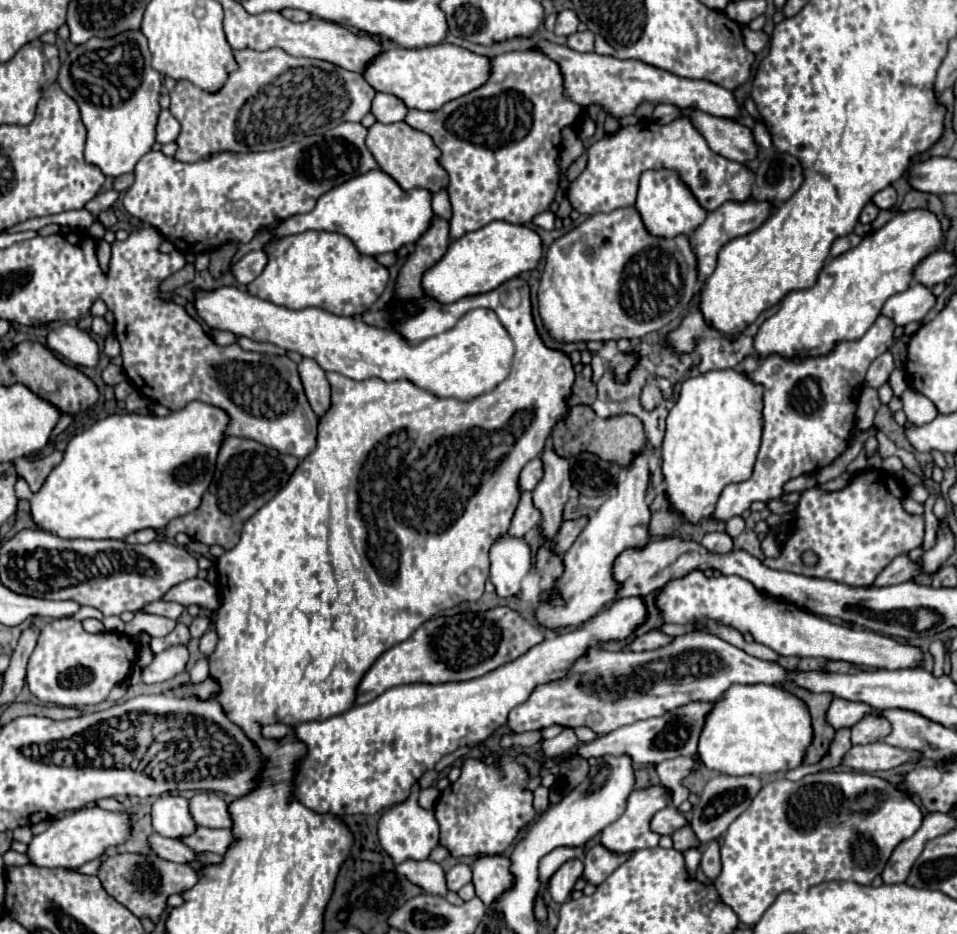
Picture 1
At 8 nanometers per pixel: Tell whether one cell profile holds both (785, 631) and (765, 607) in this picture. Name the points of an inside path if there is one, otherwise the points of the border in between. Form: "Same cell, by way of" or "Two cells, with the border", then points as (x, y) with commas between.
Same cell, by way of (776, 624)

